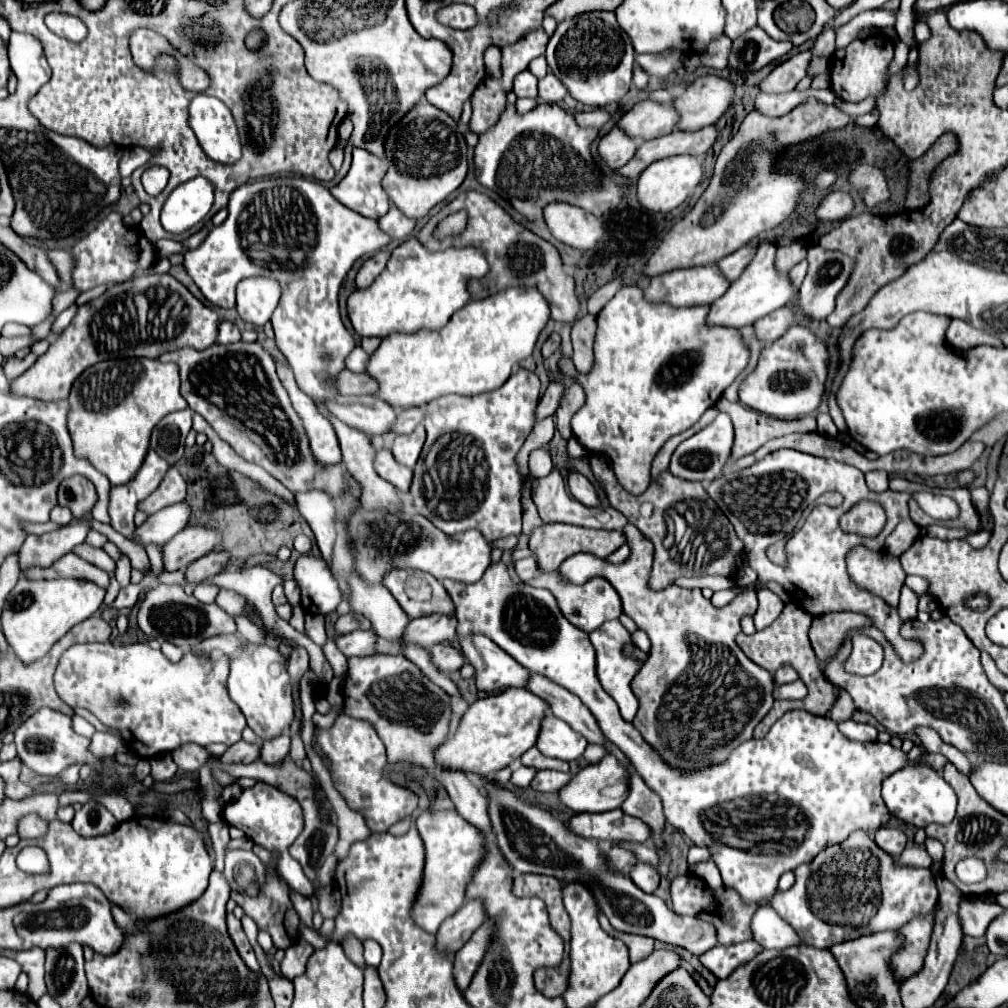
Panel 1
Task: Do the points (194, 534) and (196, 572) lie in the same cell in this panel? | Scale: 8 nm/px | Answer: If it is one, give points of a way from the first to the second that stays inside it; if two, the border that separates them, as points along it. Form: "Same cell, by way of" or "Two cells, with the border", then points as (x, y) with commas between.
Two cells, with the border (184, 569), (193, 561), (203, 557), (203, 555), (221, 548)

